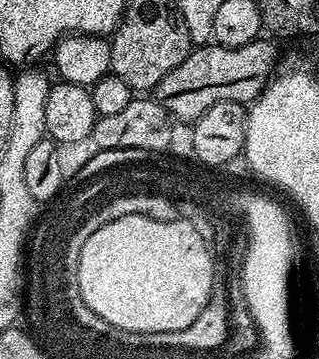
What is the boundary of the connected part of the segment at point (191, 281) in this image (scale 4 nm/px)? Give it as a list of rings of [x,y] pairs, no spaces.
[[[128,214],[95,230],[77,252],[80,304],[83,303],[81,305],[97,321],[111,323],[126,333],[183,331],[190,327],[206,312],[205,304],[213,293],[215,262],[201,246],[195,227],[185,221],[159,222],[143,215]]]

